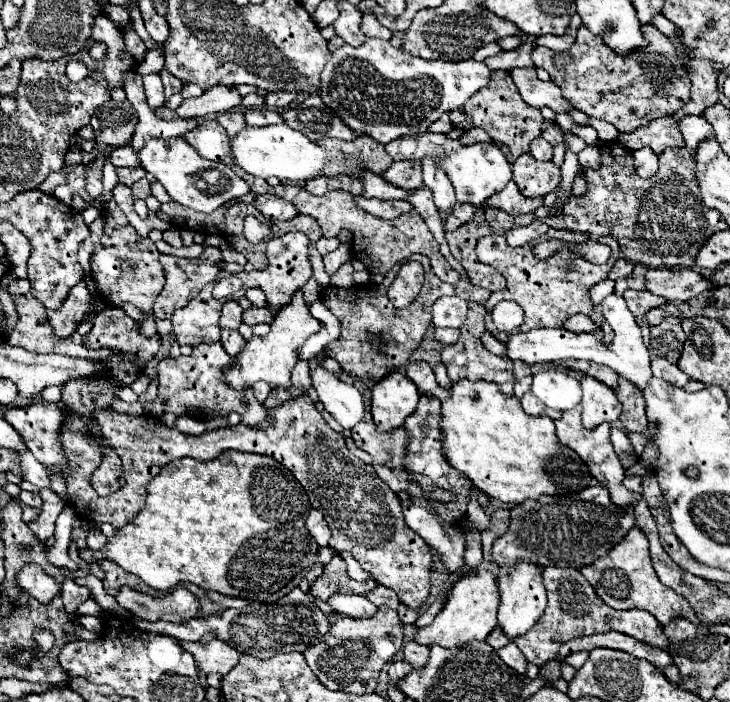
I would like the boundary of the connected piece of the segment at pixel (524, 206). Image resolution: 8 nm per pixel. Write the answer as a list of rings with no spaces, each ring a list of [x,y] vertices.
[[[510,182],[502,192],[488,198],[484,204],[492,206],[492,208],[500,208],[512,216],[520,216],[520,214],[528,214],[528,212],[534,212],[536,208],[540,208],[544,204],[544,198],[542,196],[540,198],[526,198],[518,190],[518,186],[514,182]]]

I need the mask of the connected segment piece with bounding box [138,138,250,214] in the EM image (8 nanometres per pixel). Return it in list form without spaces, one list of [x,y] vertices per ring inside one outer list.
[[[152,138],[144,144],[144,148],[138,152],[140,158],[140,166],[144,170],[148,170],[168,192],[168,196],[192,210],[210,214],[214,210],[218,210],[222,204],[226,204],[232,198],[240,198],[246,192],[250,192],[248,184],[238,178],[232,168],[228,168],[226,164],[218,164],[212,160],[202,158],[186,140],[182,138],[168,138],[168,140],[160,140],[160,138]]]

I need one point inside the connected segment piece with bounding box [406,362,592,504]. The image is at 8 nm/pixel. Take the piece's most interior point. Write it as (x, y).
(487, 436)

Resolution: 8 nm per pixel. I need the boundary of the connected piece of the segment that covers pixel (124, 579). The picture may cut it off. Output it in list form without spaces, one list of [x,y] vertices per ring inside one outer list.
[[[104,560],[104,562],[100,562],[100,566],[102,566],[104,572],[106,572],[106,578],[104,578],[104,590],[106,590],[108,594],[114,596],[122,586],[130,586],[130,588],[134,588],[134,590],[138,590],[138,592],[158,596],[156,590],[152,590],[150,586],[146,586],[138,576],[132,576],[132,574],[128,574],[128,572],[124,572],[118,564]]]

